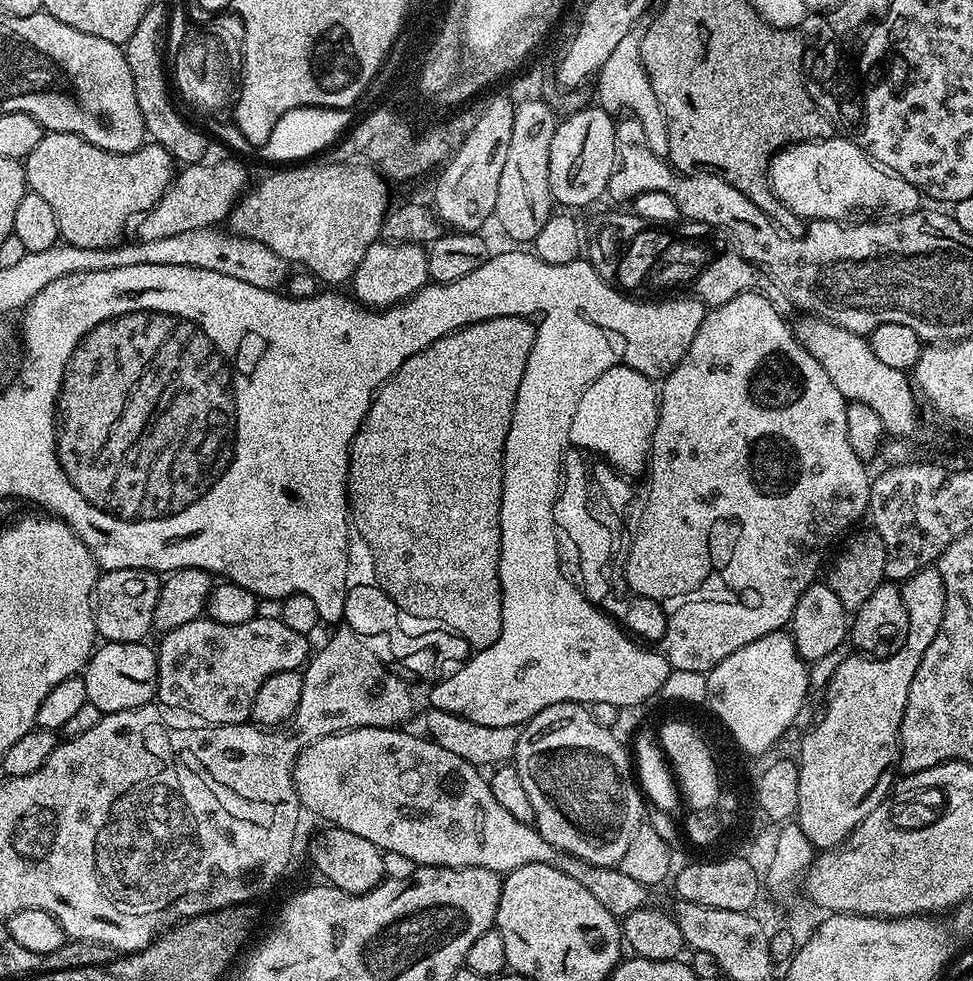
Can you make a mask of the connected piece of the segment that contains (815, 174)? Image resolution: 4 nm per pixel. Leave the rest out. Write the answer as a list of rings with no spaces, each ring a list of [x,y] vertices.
[[[852,138],[809,140],[803,144],[790,144],[787,148],[780,149],[768,167],[768,181],[771,182],[776,197],[793,214],[808,222],[813,220],[852,222],[857,218],[895,218],[917,211],[921,207],[920,200],[922,201],[922,193],[914,186],[910,186],[906,178],[881,168]]]

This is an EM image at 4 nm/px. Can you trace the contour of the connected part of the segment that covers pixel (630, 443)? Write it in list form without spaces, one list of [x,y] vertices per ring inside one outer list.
[[[611,367],[583,392],[568,440],[581,451],[601,455],[621,475],[632,477],[647,469],[658,416],[659,393],[653,379],[632,367]]]

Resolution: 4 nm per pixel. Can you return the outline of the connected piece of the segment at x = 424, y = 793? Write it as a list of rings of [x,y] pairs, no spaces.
[[[399,727],[351,728],[348,732],[337,732],[334,736],[323,736],[321,740],[316,740],[314,743],[309,744],[308,747],[303,748],[292,770],[292,781],[296,787],[296,793],[301,805],[307,811],[309,808],[314,815],[321,816],[325,820],[323,822],[325,825],[340,828],[343,832],[349,832],[350,834],[358,834],[358,838],[366,838],[366,842],[374,842],[374,846],[379,848],[381,852],[402,854],[405,858],[410,858],[414,861],[418,866],[430,868],[485,868],[486,870],[507,874],[527,864],[549,864],[566,874],[570,874],[570,878],[574,878],[574,882],[582,882],[582,886],[586,886],[586,890],[590,890],[590,894],[594,894],[594,898],[598,898],[598,902],[602,902],[602,906],[606,906],[606,910],[610,910],[610,914],[617,918],[634,914],[634,910],[645,907],[649,903],[649,885],[630,878],[630,874],[626,874],[619,866],[603,868],[602,866],[594,866],[593,864],[582,862],[576,856],[570,856],[567,852],[560,852],[554,846],[550,846],[550,842],[546,842],[546,838],[542,838],[542,834],[533,825],[526,822],[518,822],[518,818],[514,818],[514,814],[509,814],[494,799],[494,794],[490,790],[487,779],[483,775],[480,777],[481,769],[477,765],[467,764],[462,758],[458,758],[458,754],[450,754],[450,750],[438,746],[431,738],[425,738],[423,735],[421,735],[422,737],[415,736],[412,732],[400,731],[404,730],[401,730]]]

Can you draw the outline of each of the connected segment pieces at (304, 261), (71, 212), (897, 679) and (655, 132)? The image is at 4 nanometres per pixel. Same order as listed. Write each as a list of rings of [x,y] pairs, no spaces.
[[[314,162],[305,163],[303,166],[281,167],[281,172],[270,173],[261,184],[253,183],[236,201],[230,217],[230,228],[235,235],[270,246],[270,250],[287,260],[289,265],[301,264],[302,267],[309,268],[318,279],[328,283],[325,285],[347,285],[358,270],[358,262],[362,262],[366,250],[370,250],[370,246],[381,239],[384,218],[390,211],[390,184],[384,176],[368,166],[349,166],[344,162],[312,163]]]
[[[48,130],[45,131],[42,142],[38,142],[38,146],[34,146],[34,150],[30,150],[30,154],[22,161],[24,166],[24,179],[27,187],[34,194],[38,194],[48,203],[54,210],[54,218],[58,218],[58,230],[60,231],[60,240],[66,244],[73,244],[79,248],[114,248],[121,243],[122,237],[120,235],[124,232],[124,223],[137,214],[143,214],[149,208],[153,208],[160,199],[162,194],[166,194],[166,190],[174,179],[174,161],[171,154],[160,144],[153,144],[151,142],[141,143],[138,150],[133,152],[107,152],[102,150],[100,145],[86,142],[83,136],[78,134],[70,134],[66,130]]]
[[[933,566],[918,570],[918,574],[914,574],[909,580],[905,580],[900,584],[900,593],[902,594],[902,602],[906,606],[906,614],[908,615],[906,642],[902,642],[902,646],[894,654],[877,659],[875,662],[855,664],[851,659],[842,662],[842,666],[838,666],[838,670],[834,670],[830,682],[826,685],[828,705],[824,708],[824,717],[817,722],[816,729],[813,732],[805,734],[804,741],[800,744],[800,756],[798,755],[798,806],[796,807],[794,823],[800,827],[802,834],[806,834],[806,838],[810,838],[813,849],[827,850],[829,848],[837,848],[845,838],[855,833],[856,827],[867,816],[874,814],[874,810],[878,810],[880,803],[893,791],[894,779],[892,780],[892,768],[894,772],[898,764],[900,727],[902,726],[902,714],[906,710],[906,698],[910,694],[910,682],[914,682],[914,674],[922,662],[922,654],[926,654],[926,649],[930,647],[930,642],[934,642],[934,634],[938,634],[938,626],[942,626],[942,614],[946,610],[946,586],[942,582],[942,574],[939,567]]]
[[[637,26],[614,46],[613,53],[606,58],[606,62],[603,63],[596,76],[596,83],[598,82],[597,103],[604,111],[613,114],[627,110],[629,115],[638,118],[638,122],[641,123],[647,145],[657,150],[666,150],[669,146],[669,131],[666,130],[665,115],[662,114],[658,98],[655,97],[653,87],[650,86],[649,76],[645,72],[645,67],[642,66],[642,36],[643,29]]]

